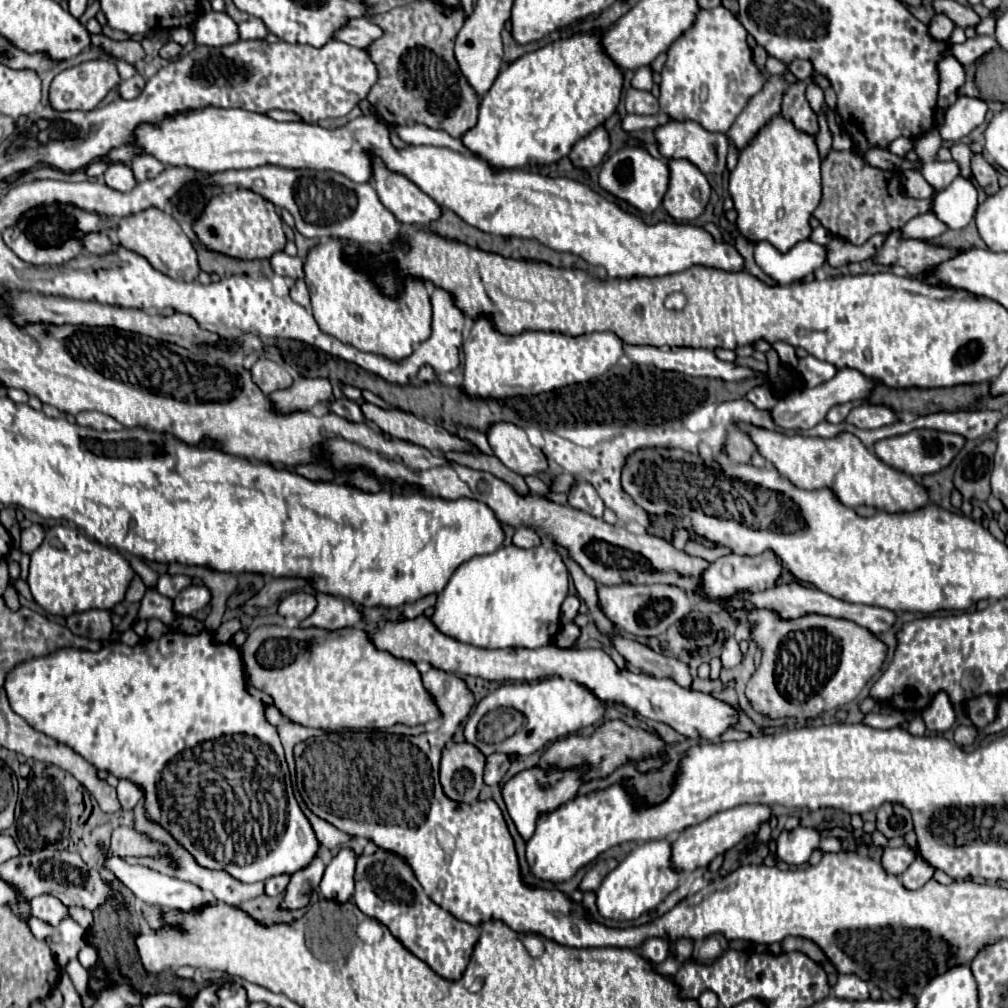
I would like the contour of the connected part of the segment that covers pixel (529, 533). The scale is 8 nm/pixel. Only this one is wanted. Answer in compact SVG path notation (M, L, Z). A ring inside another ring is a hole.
M522 526L522 528L518 528L518 530L514 532L512 542L514 542L514 546L518 546L518 548L534 548L534 546L542 544L542 538L540 538L532 528Z

